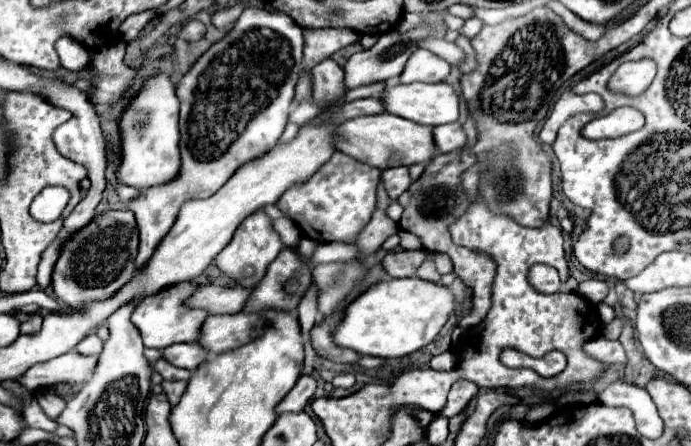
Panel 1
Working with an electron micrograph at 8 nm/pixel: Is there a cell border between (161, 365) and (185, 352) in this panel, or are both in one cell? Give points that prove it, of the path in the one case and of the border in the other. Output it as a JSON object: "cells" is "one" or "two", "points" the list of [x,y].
{"cells":"two","points":[[162,358],[164,358],[168,363],[174,365],[174,367],[187,369],[188,371],[192,372]]}

